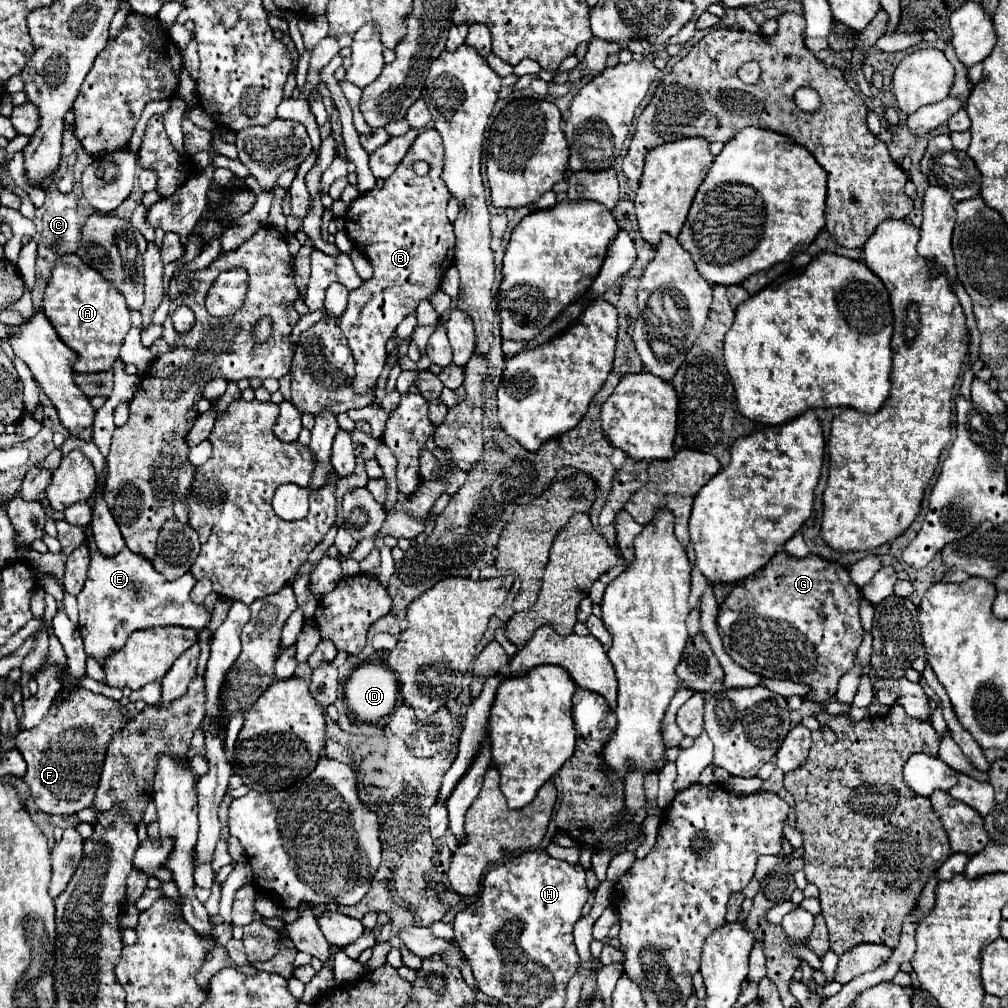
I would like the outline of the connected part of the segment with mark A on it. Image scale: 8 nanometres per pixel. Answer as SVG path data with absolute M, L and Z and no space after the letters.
M66 253L54 263L44 289L42 311L58 337L78 353L80 359L74 363L78 373L112 369L130 329L130 311L122 299L122 293L110 287L110 283L106 283L106 279L102 279L102 275L98 275L90 265L82 263L78 255Z

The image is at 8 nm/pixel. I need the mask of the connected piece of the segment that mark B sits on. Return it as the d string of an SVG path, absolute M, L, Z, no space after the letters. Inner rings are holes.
M424 129L410 151L406 153L404 161L398 165L398 169L392 173L390 179L378 189L372 189L364 195L360 195L356 201L352 201L352 207L344 215L346 223L346 233L352 241L352 245L368 257L368 261L374 267L374 277L364 281L364 285L358 291L350 293L348 299L348 309L340 317L338 325L348 339L348 345L354 353L354 363L356 363L356 375L354 375L354 391L368 391L370 387L376 385L384 363L386 363L386 341L394 335L398 323L416 311L418 303L422 299L428 299L438 287L444 271L452 265L454 257L454 227L446 217L446 205L450 201L450 191L444 185L442 179L442 161L444 161L444 149L442 149L442 139L436 129ZM414 161L428 161L430 163L430 173L424 177L418 177L412 169Z

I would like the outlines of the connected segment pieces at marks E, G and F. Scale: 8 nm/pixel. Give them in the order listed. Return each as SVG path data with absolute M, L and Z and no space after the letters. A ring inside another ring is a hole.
M93 538L87 539L87 546L90 549L90 567L84 589L78 593L78 629L84 639L86 655L92 655L100 667L104 667L106 659L114 651L122 649L130 633L138 629L178 625L202 631L210 623L212 613L190 599L190 591L196 583L190 573L176 581L166 581L146 557L132 553L126 547L114 557L104 557Z
M780 551L756 577L736 583L732 593L720 605L716 625L724 643L724 651L738 665L768 679L788 679L810 685L812 693L808 697L816 699L818 703L826 703L826 699L836 695L838 679L852 669L856 649L862 643L864 631L858 609L860 589L844 567L828 563L818 555L794 559Z
M70 687L60 689L38 727L18 733L16 749L28 765L24 781L44 813L74 815L92 807L106 747L112 735L130 721L126 713L128 711L114 699L82 687Z

